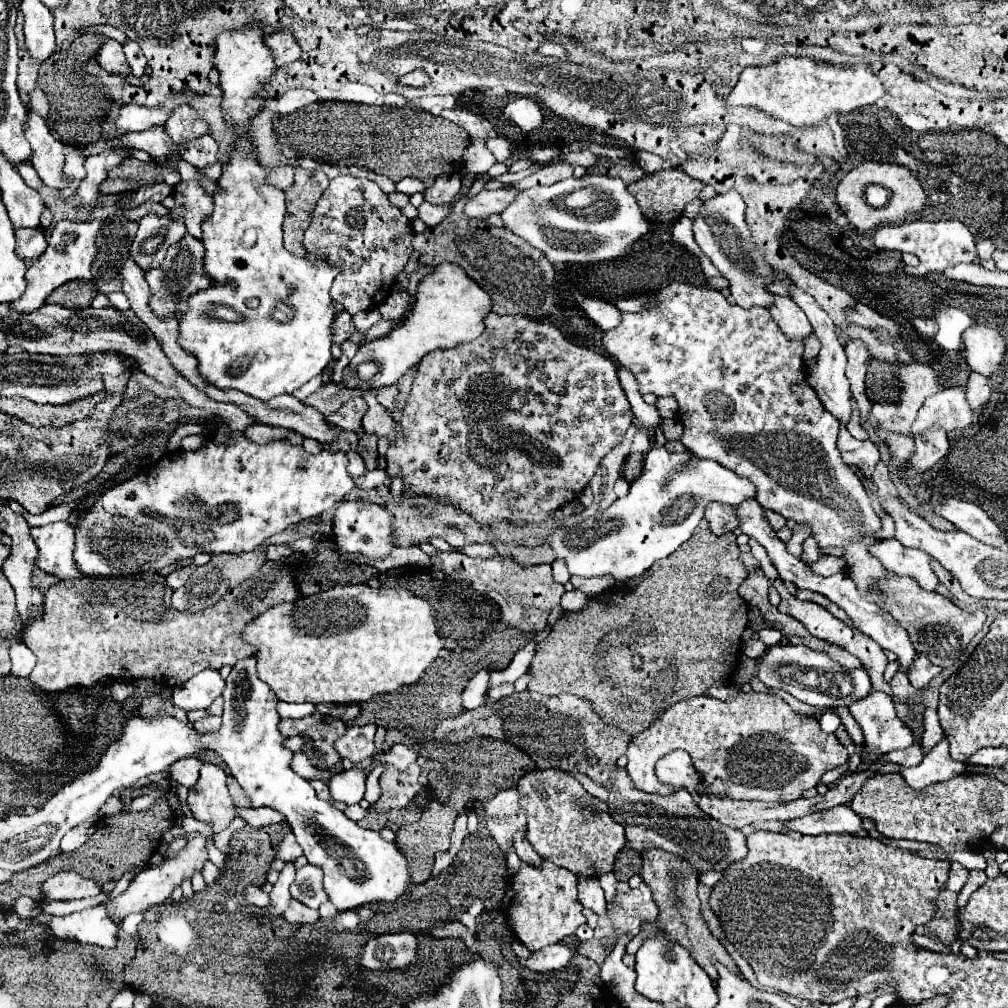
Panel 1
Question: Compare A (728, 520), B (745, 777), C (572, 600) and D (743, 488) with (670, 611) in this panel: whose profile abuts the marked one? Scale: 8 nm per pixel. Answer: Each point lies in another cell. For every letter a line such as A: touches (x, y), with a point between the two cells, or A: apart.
A: touches (713, 531)
B: touches (665, 710)
C: touches (578, 610)
D: touches (677, 547)

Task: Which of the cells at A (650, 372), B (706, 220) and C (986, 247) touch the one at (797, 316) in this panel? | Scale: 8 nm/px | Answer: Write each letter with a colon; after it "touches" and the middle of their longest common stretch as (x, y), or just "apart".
A: touches (781, 329)
B: touches (774, 302)
C: apart

